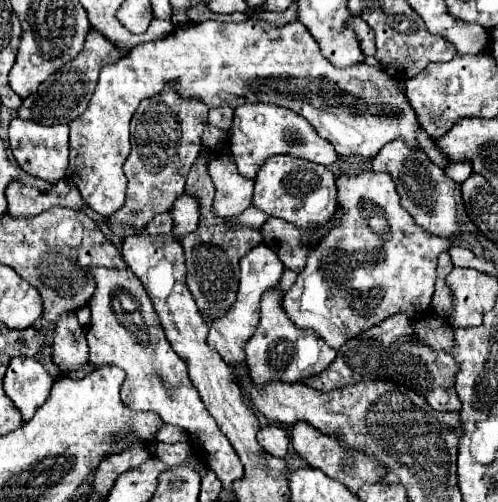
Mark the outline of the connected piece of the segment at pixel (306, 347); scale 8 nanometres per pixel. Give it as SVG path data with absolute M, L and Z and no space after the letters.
M275 287L273 291L269 291L269 295L265 295L265 299L261 299L259 325L253 337L245 345L247 369L249 369L253 385L257 385L259 389L271 381L281 381L281 383L291 383L291 385L303 383L303 379L325 371L337 355L337 351L325 345L325 341L321 341L321 337L315 335L313 331L303 331L295 327L285 315L279 299L281 299L279 287Z

